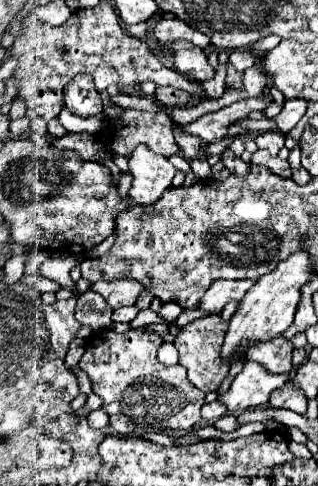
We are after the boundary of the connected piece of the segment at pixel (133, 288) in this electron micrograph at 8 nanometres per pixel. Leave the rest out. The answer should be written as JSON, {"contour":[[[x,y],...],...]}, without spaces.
{"contour":[[[99,280],[97,284],[91,284],[91,290],[101,294],[105,302],[117,310],[121,306],[135,306],[137,296],[141,294],[141,284],[137,280],[113,280],[113,282],[103,282]]]}

